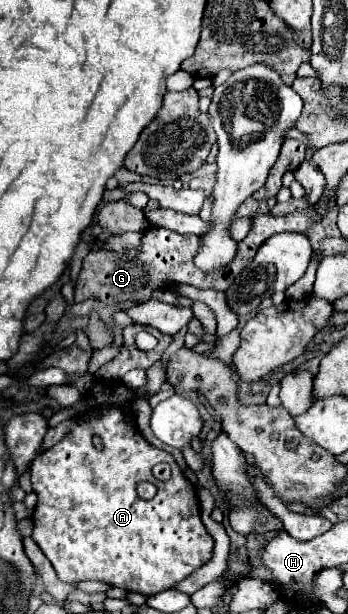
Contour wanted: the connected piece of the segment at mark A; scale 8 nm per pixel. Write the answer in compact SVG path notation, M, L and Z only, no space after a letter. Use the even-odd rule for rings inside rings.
M96 378L92 388L84 396L86 410L82 418L78 418L78 424L74 424L56 446L42 452L30 464L32 486L38 496L38 504L32 516L32 538L40 546L44 556L52 562L62 582L78 584L82 580L100 580L128 592L140 592L144 596L174 588L196 568L204 566L212 558L214 550L214 538L206 532L200 520L196 488L178 468L172 454L154 448L134 426L130 406L134 402L134 392L124 382ZM94 436L102 440L102 450L94 448ZM158 462L170 464L172 478L168 482L156 480L152 476L152 466ZM138 482L156 484L156 496L152 500L138 498Z

